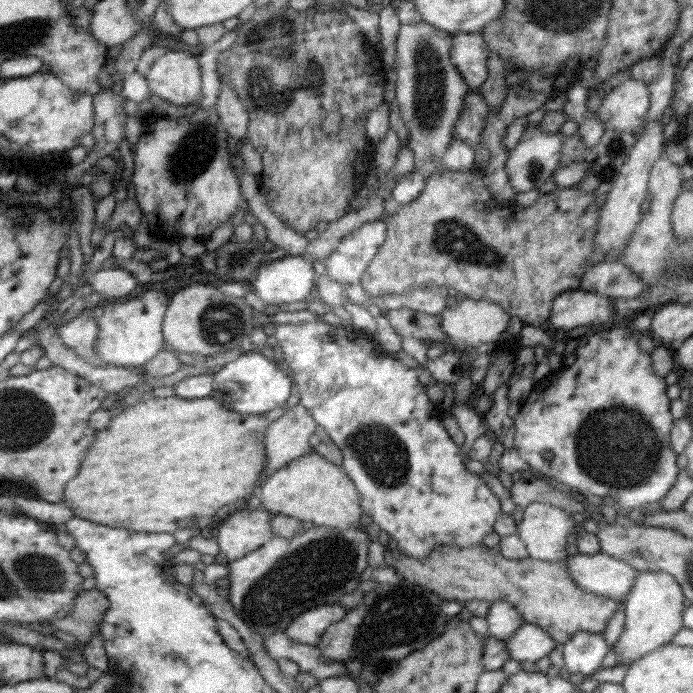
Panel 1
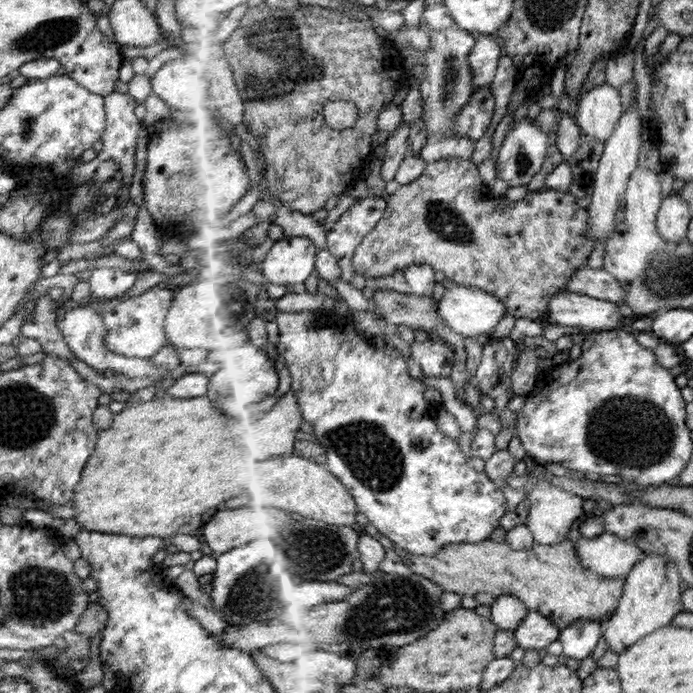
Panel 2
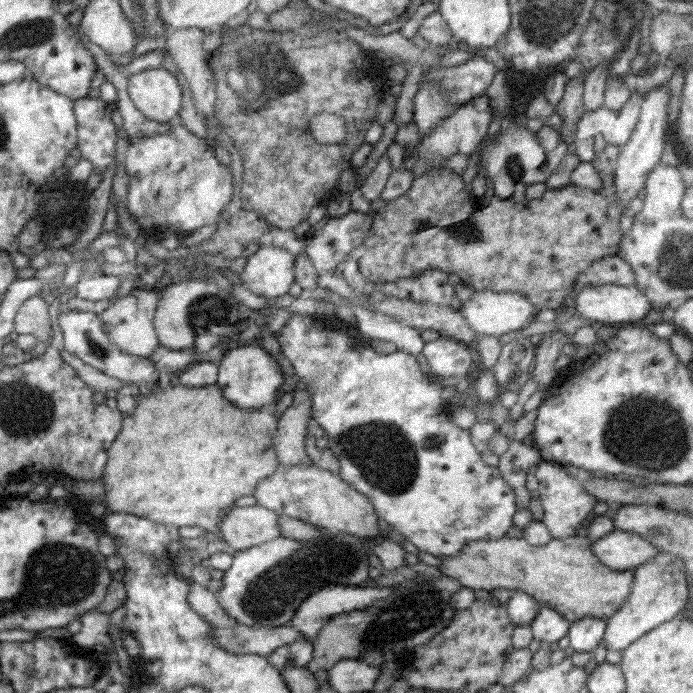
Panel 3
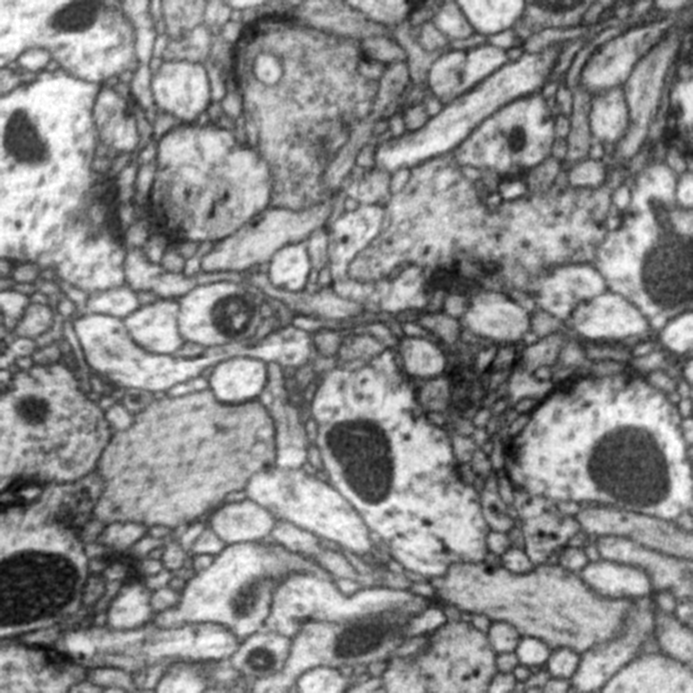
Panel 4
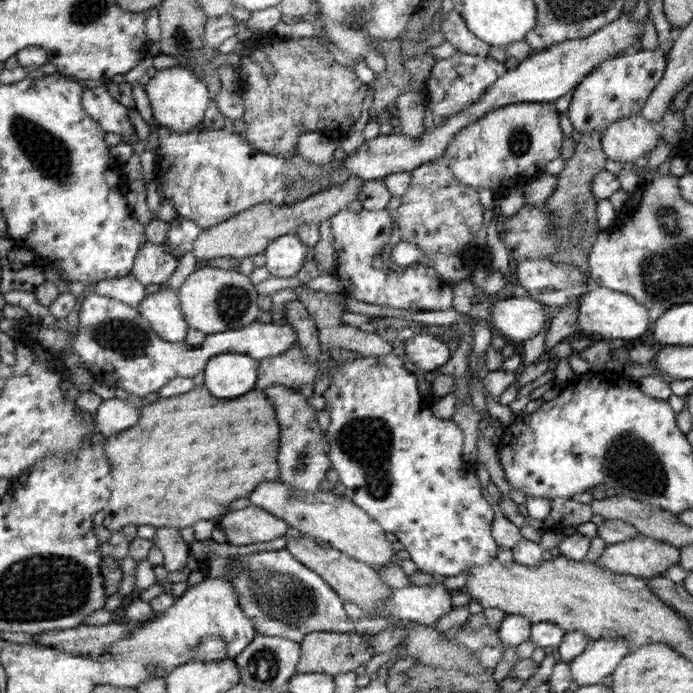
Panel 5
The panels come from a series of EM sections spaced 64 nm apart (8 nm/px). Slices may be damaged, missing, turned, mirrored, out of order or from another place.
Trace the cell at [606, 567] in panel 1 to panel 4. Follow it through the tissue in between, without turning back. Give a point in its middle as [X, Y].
[613, 580]

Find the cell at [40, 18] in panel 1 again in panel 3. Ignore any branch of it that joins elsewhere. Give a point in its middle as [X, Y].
[0, 22]

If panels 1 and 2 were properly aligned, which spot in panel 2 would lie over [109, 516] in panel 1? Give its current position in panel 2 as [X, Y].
[107, 524]

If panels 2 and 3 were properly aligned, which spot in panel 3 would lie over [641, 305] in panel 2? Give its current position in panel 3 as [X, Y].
[662, 293]

